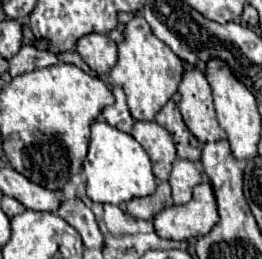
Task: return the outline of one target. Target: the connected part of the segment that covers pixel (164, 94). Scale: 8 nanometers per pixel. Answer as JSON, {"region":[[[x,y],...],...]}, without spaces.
{"region":[[[133,16],[123,28],[123,36],[123,42],[117,46],[117,64],[109,72],[109,84],[121,86],[125,90],[127,106],[135,120],[153,120],[165,102],[177,92],[183,78],[183,62],[165,42],[161,42],[151,32],[143,16]]]}

